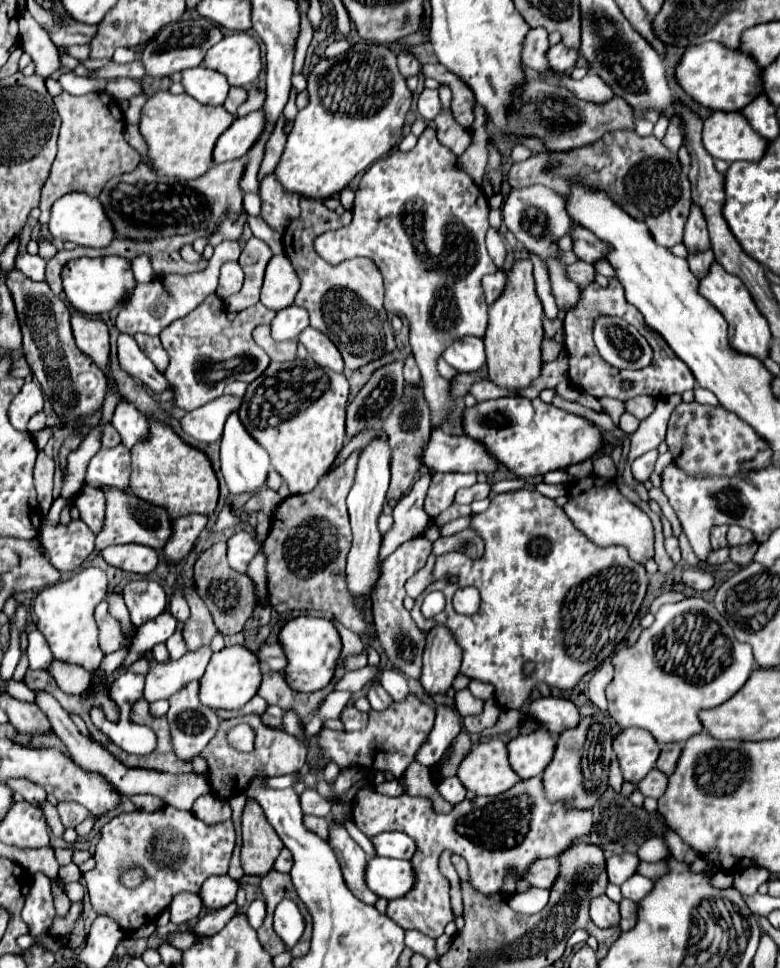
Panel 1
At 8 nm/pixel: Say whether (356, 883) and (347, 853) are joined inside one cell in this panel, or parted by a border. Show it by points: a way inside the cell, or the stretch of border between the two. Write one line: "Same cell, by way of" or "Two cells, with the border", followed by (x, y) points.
Same cell, by way of (355, 868)

